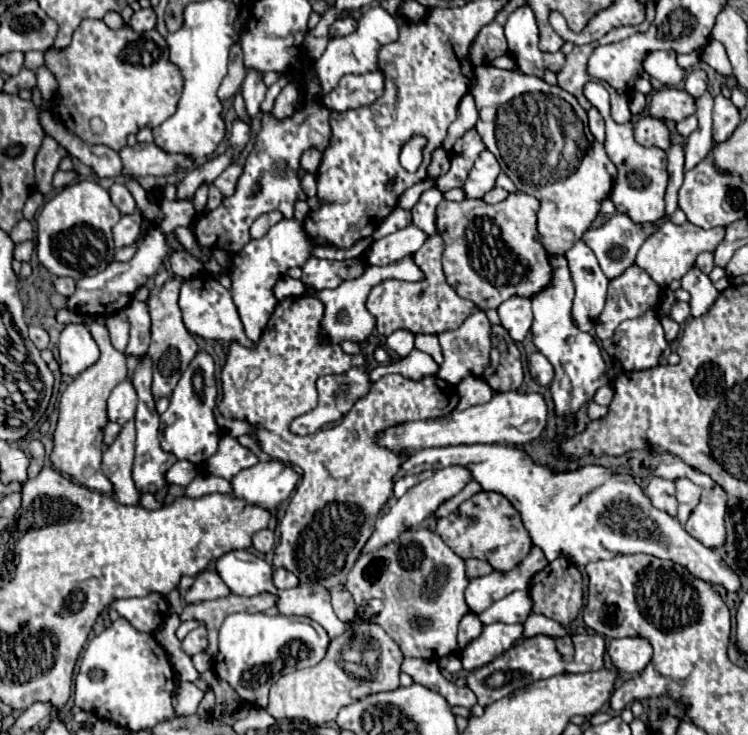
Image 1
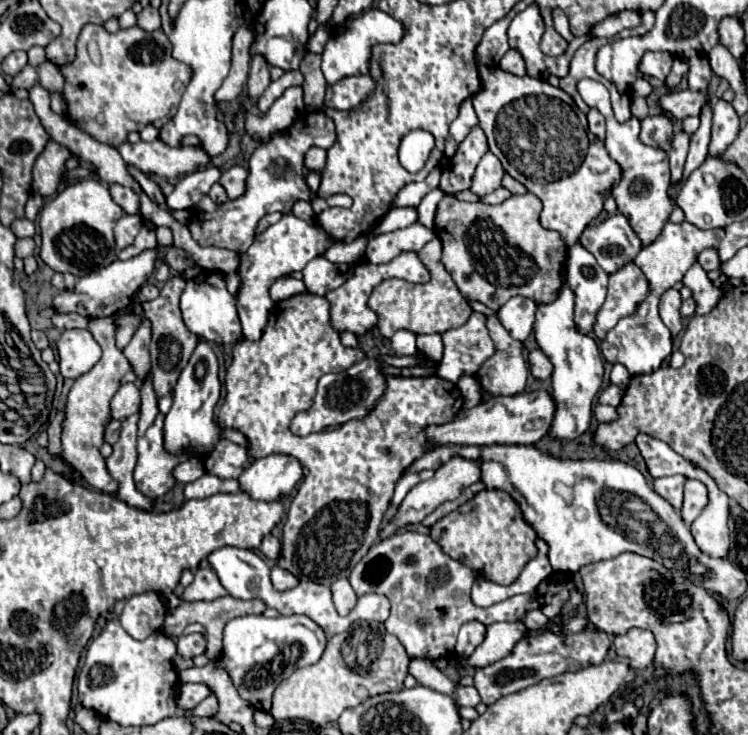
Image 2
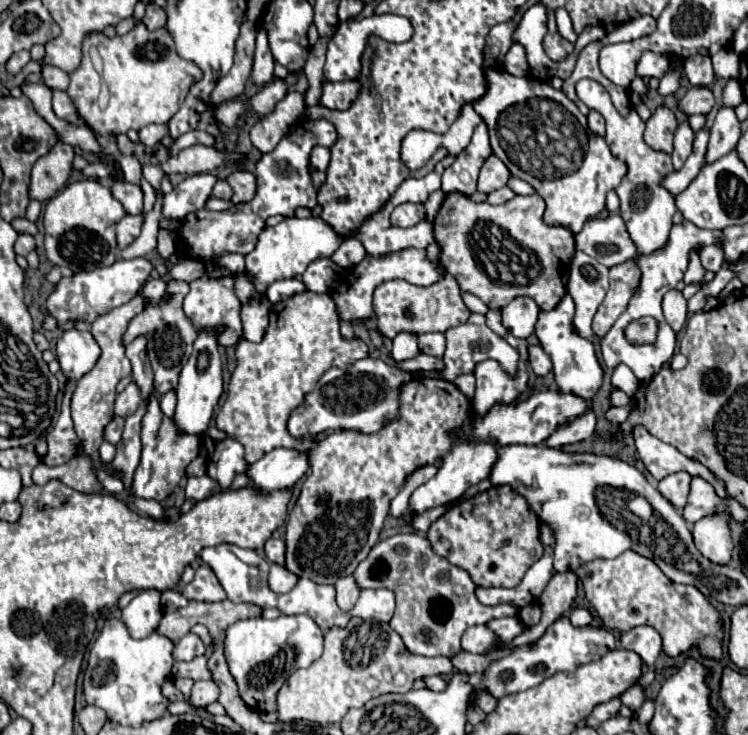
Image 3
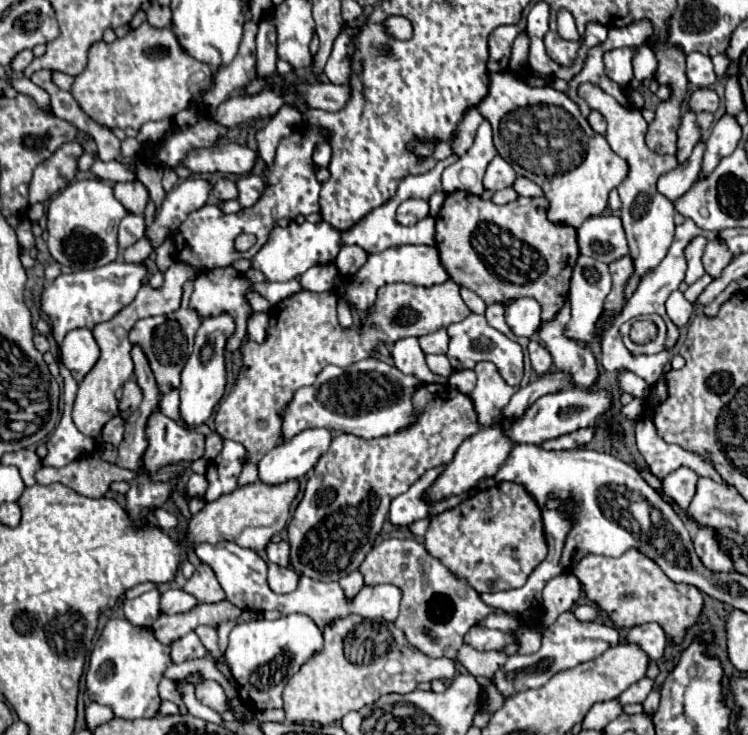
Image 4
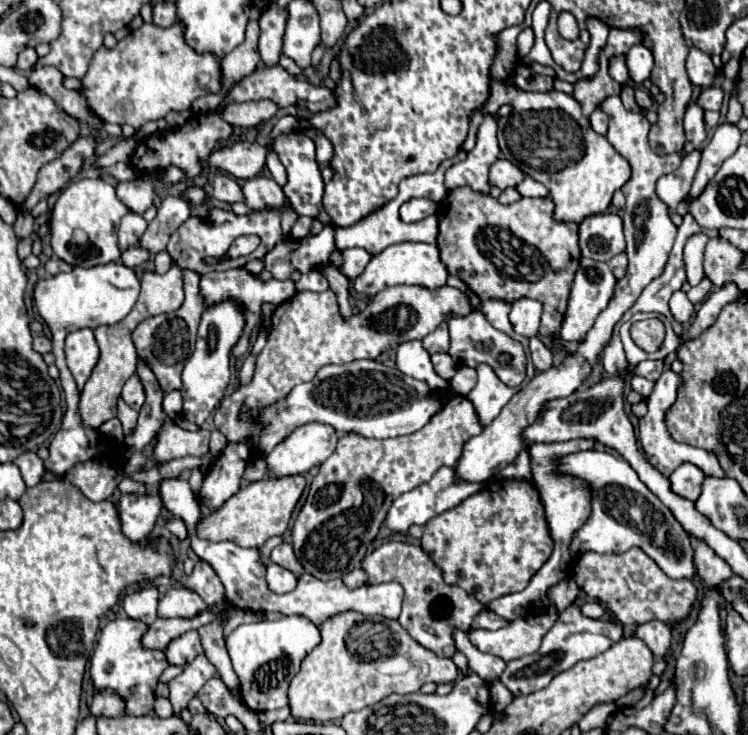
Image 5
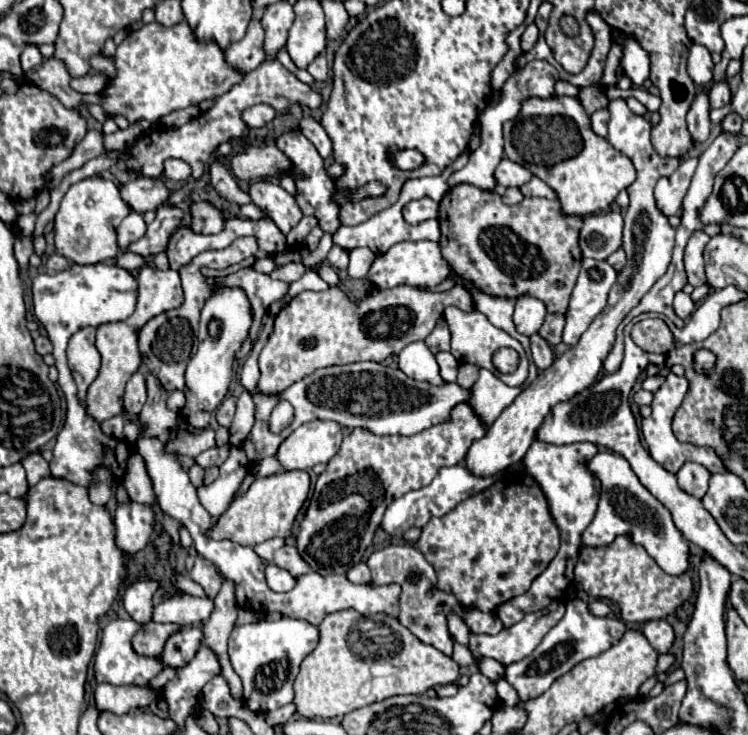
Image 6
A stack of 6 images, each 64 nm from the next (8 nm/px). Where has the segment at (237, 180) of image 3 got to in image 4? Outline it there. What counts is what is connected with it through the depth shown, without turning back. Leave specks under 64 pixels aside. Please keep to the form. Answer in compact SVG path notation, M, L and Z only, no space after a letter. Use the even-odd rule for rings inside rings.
M244 176L236 182L238 190L240 190L240 198L238 202L242 204L242 208L250 208L252 204L256 204L256 200L260 200L264 188L268 188L268 182L260 176Z

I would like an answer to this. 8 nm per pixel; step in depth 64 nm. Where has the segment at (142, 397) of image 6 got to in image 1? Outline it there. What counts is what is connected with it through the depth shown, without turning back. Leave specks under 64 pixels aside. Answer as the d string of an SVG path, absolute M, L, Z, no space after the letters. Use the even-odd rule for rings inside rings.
M130 380L120 382L108 398L108 420L126 424L136 414L136 390Z

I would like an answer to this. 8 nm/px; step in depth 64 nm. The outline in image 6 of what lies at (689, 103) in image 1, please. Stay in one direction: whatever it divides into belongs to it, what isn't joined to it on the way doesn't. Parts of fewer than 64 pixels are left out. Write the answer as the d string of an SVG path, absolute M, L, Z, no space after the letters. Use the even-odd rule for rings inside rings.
M726 80L710 86L710 106L712 108L722 108L730 100L732 100L732 94L730 94L730 84Z

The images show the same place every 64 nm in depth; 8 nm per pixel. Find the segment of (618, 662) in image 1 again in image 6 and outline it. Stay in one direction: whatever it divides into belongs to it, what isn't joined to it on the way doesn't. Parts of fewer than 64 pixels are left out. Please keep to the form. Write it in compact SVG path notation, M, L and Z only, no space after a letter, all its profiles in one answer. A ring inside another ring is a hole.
M650 620L644 624L642 632L656 652L668 652L674 642L674 628L666 620Z

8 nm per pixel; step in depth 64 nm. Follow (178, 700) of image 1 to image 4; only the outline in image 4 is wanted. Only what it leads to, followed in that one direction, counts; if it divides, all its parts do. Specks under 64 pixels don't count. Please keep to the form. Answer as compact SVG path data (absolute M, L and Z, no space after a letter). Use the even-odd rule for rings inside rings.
M206 680L206 682L198 684L198 686L196 686L196 698L198 698L202 704L210 706L212 710L216 710L218 714L230 710L230 702L228 702L226 692L224 692L222 686L220 686L218 682L214 682L214 680Z

